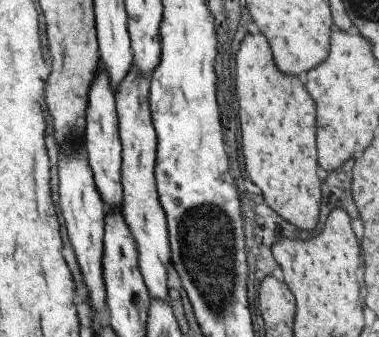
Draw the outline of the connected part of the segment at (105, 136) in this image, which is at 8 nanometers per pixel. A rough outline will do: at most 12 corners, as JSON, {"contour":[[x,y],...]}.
{"contour":[[98,65],[86,95],[84,146],[106,208],[120,209],[115,92]]}

